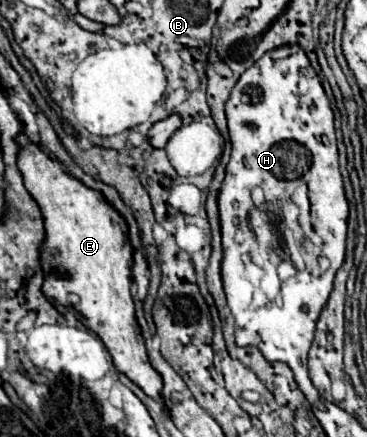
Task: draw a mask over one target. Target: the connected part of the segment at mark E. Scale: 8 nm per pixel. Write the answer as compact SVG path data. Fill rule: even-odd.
M24 133L18 135L18 145L22 145L18 169L22 171L28 193L36 199L44 215L46 241L40 253L44 295L52 303L66 305L66 297L76 293L80 297L80 303L74 307L78 319L102 339L112 355L114 367L132 383L136 383L148 397L156 399L168 415L160 395L162 377L158 377L148 361L144 337L134 315L134 303L130 295L132 247L126 237L126 221L122 221L122 215L114 213L114 209L106 205L102 193L94 193L94 189L86 189L82 181L70 177L62 163L52 161Z

